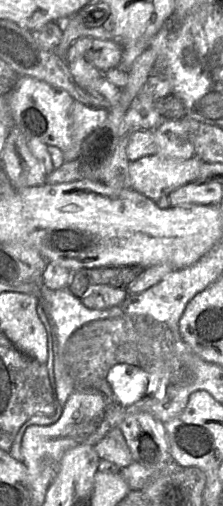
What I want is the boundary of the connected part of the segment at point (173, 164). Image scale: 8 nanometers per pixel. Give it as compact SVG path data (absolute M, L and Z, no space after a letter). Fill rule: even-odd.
M151 155L129 162L130 188L152 201L167 196L175 189L194 182L203 161L198 157L173 161Z

